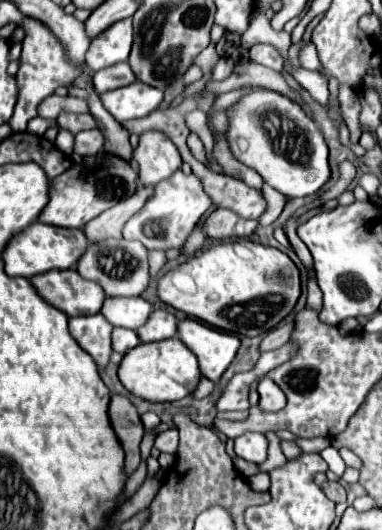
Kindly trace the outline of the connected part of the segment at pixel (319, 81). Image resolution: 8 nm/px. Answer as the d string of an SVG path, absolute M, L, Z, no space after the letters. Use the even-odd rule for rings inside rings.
M296 69L294 79L310 93L310 97L324 109L328 109L328 81L318 71Z

